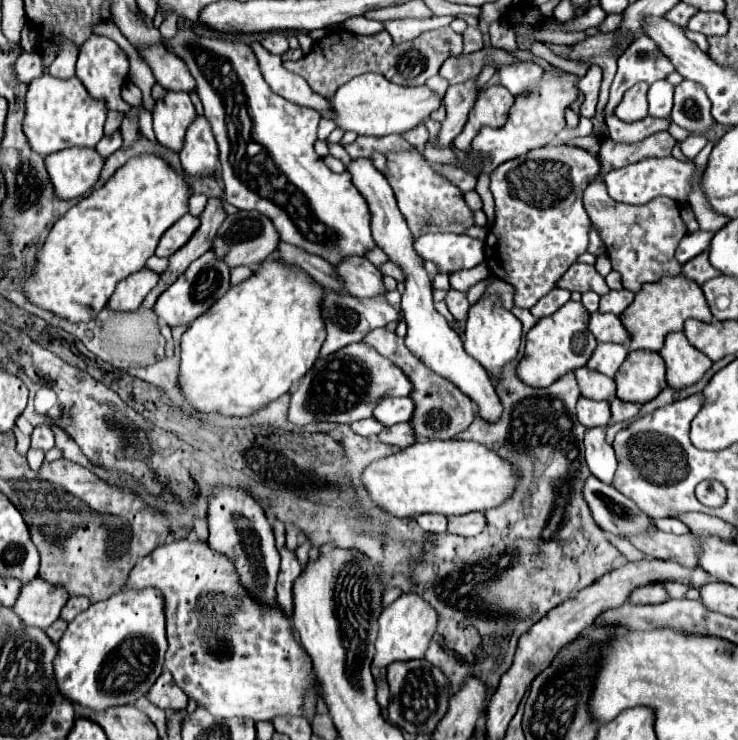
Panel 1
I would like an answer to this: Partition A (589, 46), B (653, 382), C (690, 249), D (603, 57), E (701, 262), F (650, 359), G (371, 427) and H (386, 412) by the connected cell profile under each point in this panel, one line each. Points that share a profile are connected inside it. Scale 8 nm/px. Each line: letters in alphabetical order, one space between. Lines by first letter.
A D
B F
C
E
G
H

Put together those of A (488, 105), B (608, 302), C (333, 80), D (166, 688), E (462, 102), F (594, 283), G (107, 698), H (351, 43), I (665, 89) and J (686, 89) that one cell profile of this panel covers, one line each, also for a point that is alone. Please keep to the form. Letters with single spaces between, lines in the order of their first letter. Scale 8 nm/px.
A
B
C H
D
E
F
G
I
J

